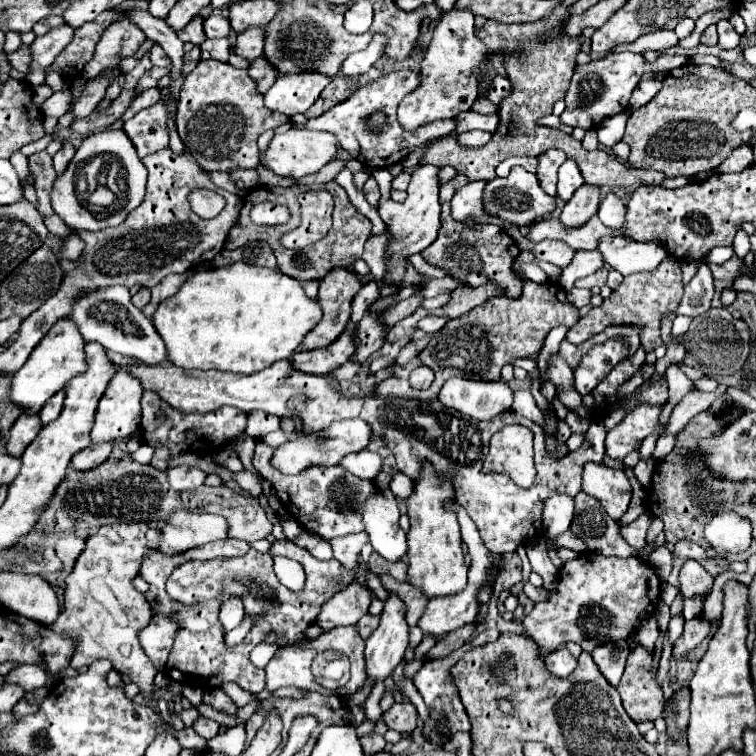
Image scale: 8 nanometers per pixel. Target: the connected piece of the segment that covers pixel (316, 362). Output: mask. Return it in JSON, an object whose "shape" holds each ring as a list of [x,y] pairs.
{"shape":[[[344,330],[330,346],[316,350],[302,350],[292,354],[290,362],[294,368],[306,374],[328,374],[354,356],[354,332]]]}

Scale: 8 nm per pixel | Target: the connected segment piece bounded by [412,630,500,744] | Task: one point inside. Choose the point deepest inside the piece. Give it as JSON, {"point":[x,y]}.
{"point":[434,681]}

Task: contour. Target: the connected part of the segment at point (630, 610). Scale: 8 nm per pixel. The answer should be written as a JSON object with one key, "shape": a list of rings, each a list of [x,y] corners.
{"shape":[[[584,552],[560,568],[558,586],[554,592],[550,592],[550,598],[546,602],[536,602],[534,610],[524,616],[522,620],[524,636],[536,642],[542,658],[546,658],[548,652],[554,652],[558,646],[564,646],[568,642],[576,642],[586,652],[592,652],[594,648],[606,642],[626,640],[632,634],[636,634],[644,618],[654,614],[658,600],[660,600],[660,578],[656,576],[654,568],[640,556],[620,558],[620,556],[602,556],[596,552]]]}

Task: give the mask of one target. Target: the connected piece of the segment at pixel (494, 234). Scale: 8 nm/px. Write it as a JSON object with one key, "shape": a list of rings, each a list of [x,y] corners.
{"shape":[[[460,172],[450,182],[442,184],[442,228],[440,228],[438,238],[434,240],[434,244],[424,248],[420,254],[428,264],[432,264],[436,268],[442,268],[446,274],[450,274],[454,278],[460,278],[468,286],[480,286],[486,280],[494,280],[494,282],[498,282],[500,286],[506,288],[508,298],[518,298],[520,292],[522,292],[522,282],[512,272],[512,262],[520,254],[520,248],[518,248],[516,240],[512,240],[498,226],[466,228],[466,224],[454,220],[452,214],[450,214],[450,200],[464,184],[468,184],[468,180]]]}

